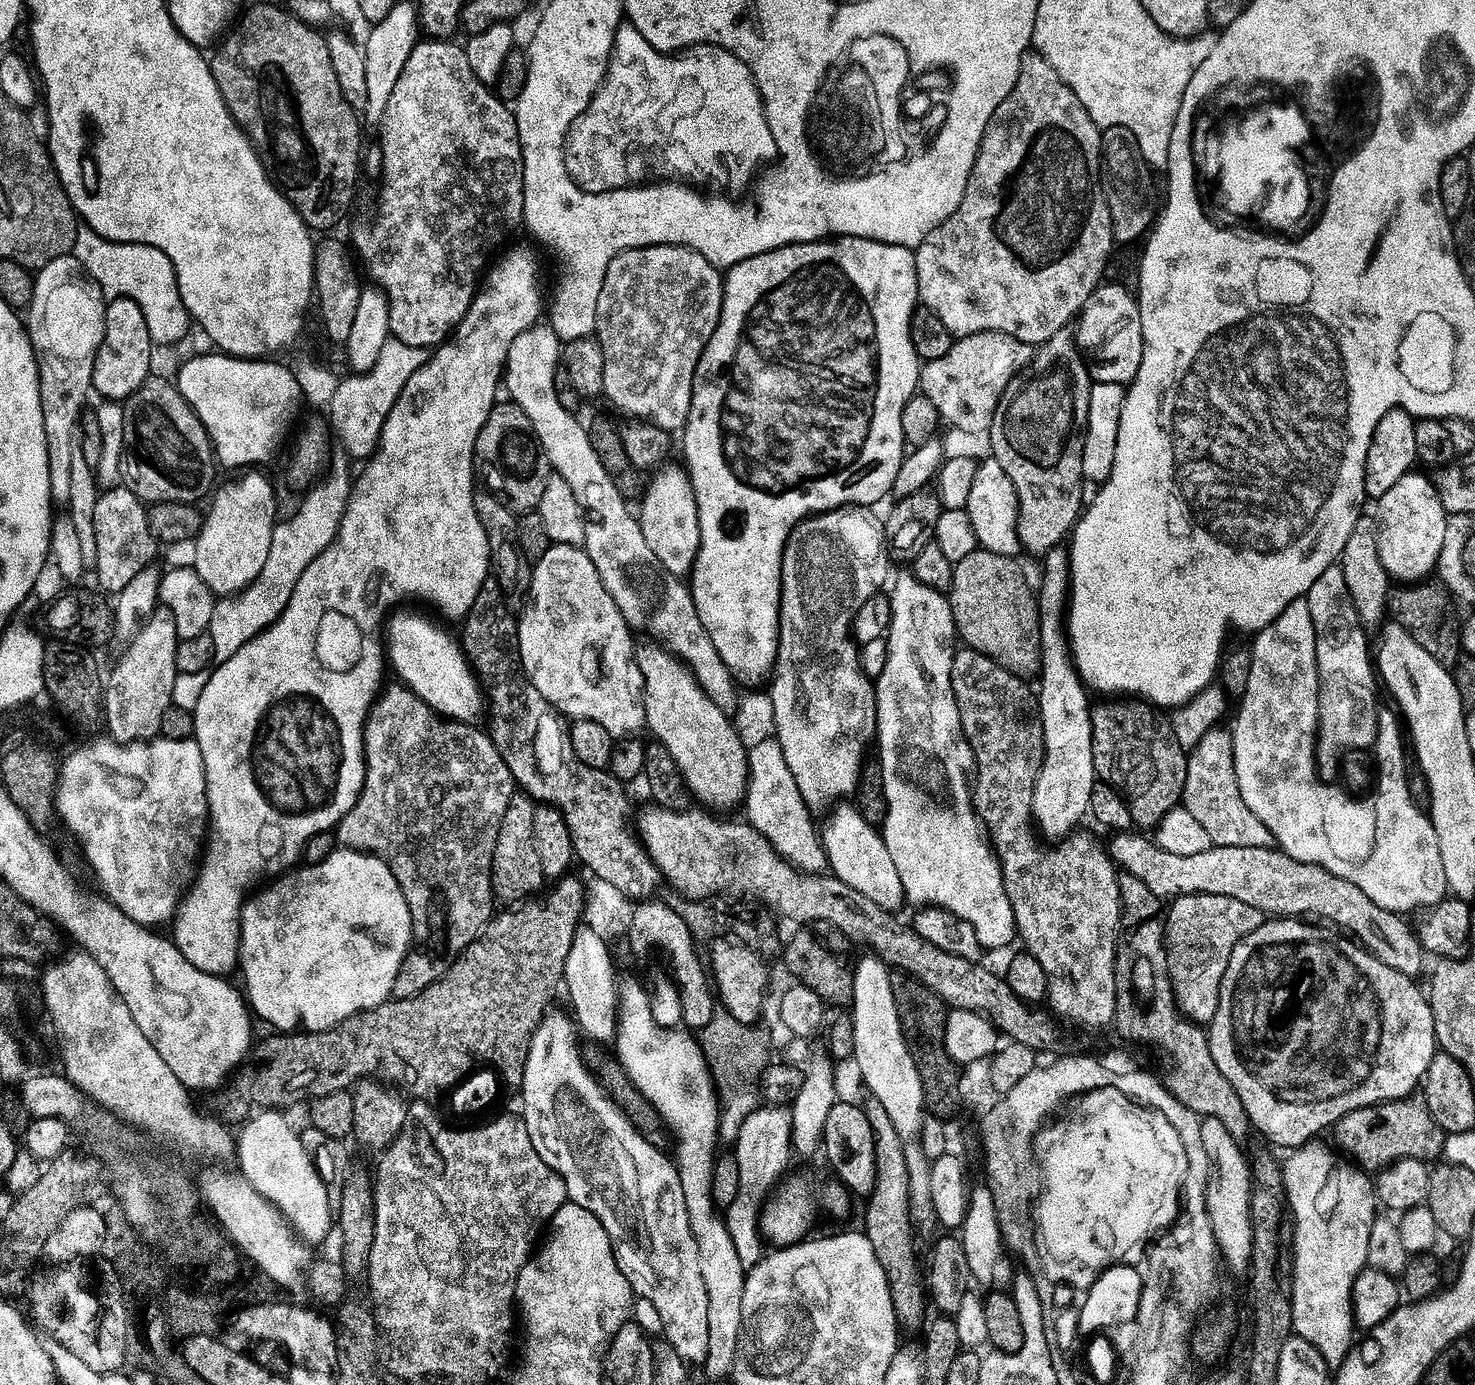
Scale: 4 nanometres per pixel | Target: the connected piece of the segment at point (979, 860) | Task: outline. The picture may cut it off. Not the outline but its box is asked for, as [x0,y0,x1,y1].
[875,570,1017,950]

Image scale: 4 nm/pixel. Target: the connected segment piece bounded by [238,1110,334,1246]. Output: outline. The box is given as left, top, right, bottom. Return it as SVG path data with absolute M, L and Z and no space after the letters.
M264 1110L253 1115L239 1129L239 1171L243 1179L284 1217L304 1244L324 1244L328 1235L334 1232L334 1200L328 1197L330 1188L319 1176L312 1155L303 1148L301 1134L288 1125L284 1116L287 1115L280 1110Z

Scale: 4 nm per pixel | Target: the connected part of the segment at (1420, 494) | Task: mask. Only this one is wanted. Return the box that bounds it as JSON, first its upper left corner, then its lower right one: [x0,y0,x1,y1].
[1378,475,1449,586]

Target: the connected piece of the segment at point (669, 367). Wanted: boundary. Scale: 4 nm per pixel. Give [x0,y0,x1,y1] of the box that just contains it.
[595,244,724,434]

